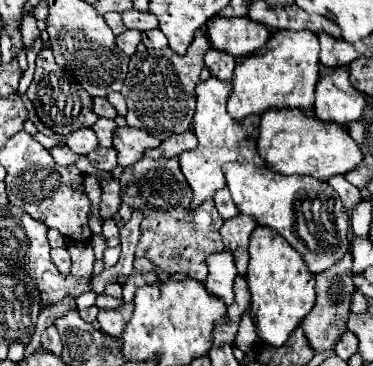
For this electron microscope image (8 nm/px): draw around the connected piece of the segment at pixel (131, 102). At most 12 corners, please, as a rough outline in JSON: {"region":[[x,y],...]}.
{"region":[[210,48],[142,50],[122,86],[126,122],[158,140],[186,132]]}

